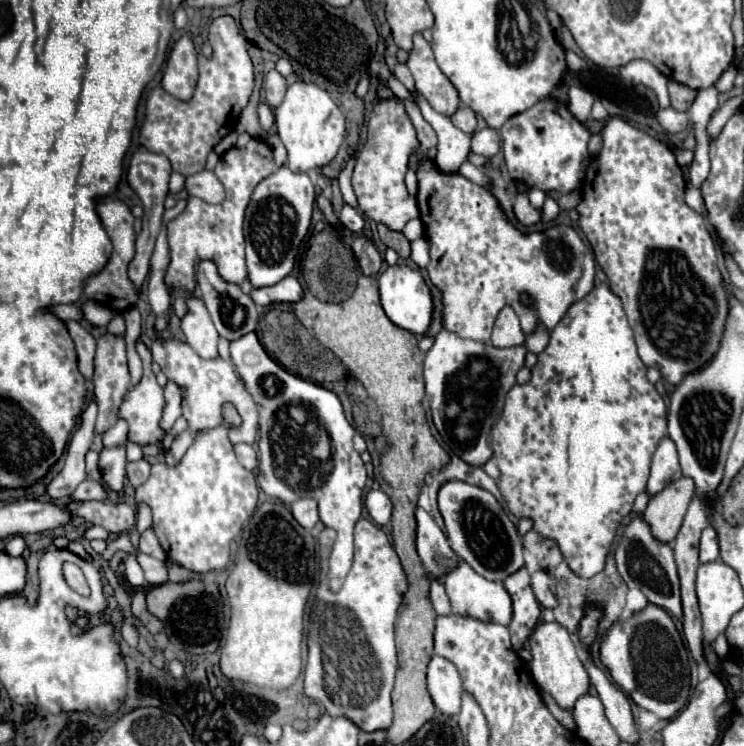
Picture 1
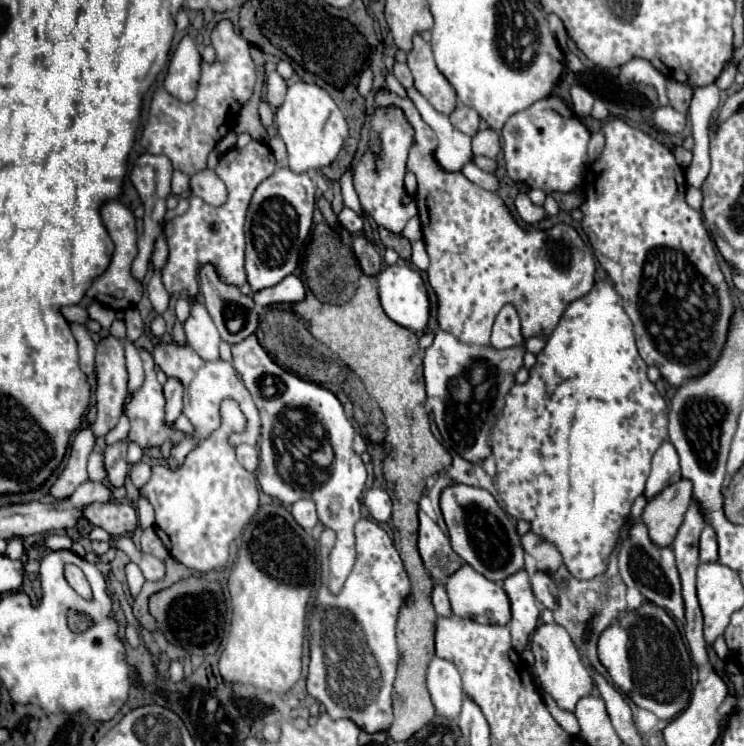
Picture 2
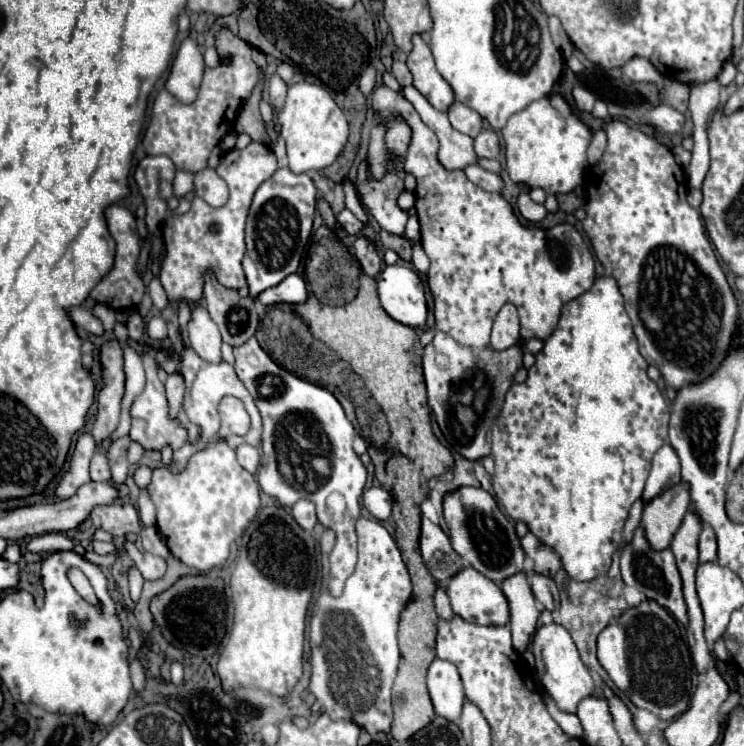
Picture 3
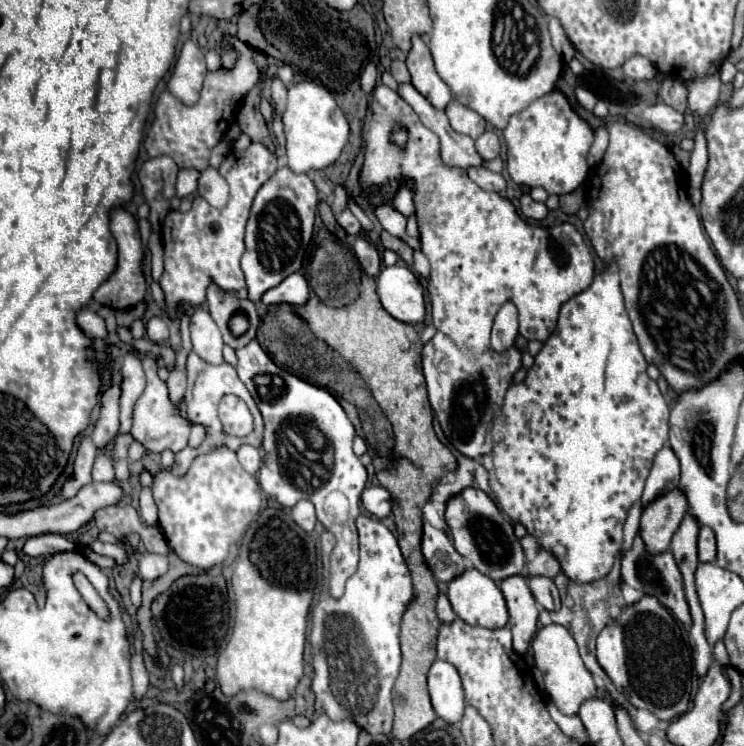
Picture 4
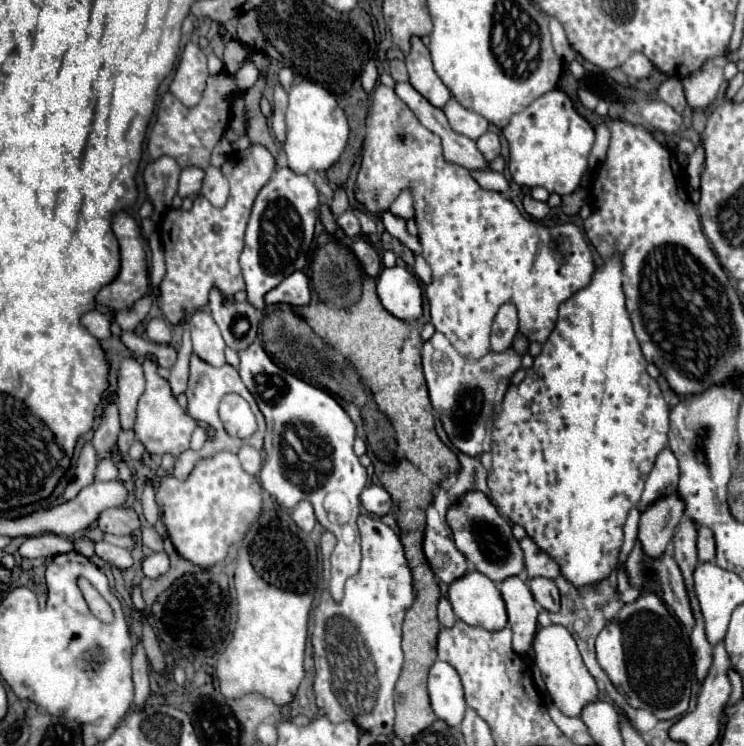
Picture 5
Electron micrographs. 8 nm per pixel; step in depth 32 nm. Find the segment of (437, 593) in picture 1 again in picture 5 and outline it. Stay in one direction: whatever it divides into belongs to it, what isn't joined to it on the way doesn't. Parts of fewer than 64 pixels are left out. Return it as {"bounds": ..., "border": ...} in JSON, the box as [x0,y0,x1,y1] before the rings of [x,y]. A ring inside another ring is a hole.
{"bounds":[438,598,456,628],"border":[[[440,598],[440,604],[438,604],[438,620],[444,628],[452,628],[452,624],[456,622],[456,616],[452,612],[452,606],[446,598]]]}

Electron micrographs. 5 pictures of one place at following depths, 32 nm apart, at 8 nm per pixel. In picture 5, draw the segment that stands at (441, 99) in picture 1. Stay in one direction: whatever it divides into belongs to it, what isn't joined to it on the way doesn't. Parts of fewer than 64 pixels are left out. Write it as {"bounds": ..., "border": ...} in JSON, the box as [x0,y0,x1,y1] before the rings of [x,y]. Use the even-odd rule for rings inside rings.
{"bounds":[406,36,450,108],"border":[[[412,36],[412,48],[406,54],[406,68],[410,84],[436,108],[442,108],[450,100],[450,90],[436,76],[430,60],[430,52],[418,36]]]}

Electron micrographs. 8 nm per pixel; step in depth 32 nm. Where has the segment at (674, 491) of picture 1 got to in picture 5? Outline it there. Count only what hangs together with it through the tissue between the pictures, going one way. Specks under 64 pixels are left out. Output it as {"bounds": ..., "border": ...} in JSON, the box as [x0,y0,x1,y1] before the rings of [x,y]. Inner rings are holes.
{"bounds":[638,494,684,556],"border":[[[670,494],[660,498],[640,516],[638,542],[644,548],[646,556],[662,556],[668,550],[668,544],[674,536],[674,530],[684,514],[684,502]]]}

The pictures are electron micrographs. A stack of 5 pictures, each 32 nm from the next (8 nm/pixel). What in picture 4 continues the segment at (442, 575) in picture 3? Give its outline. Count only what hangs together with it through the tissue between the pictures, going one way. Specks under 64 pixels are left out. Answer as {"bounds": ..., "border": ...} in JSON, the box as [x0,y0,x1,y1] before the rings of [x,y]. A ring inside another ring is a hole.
{"bounds":[422,522,466,582],"border":[[[424,522],[422,552],[430,572],[440,582],[450,582],[456,576],[460,576],[460,572],[466,570],[466,562],[456,552],[452,540],[442,530],[432,528],[428,522]]]}

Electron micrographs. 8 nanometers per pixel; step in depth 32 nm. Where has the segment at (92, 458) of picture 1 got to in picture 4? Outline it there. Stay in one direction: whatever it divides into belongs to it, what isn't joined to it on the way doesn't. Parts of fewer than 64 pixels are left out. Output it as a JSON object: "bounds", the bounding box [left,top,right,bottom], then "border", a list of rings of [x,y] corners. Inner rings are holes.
{"bounds":[92,454,114,480],"border":[[[98,454],[92,470],[94,480],[114,480],[114,468],[112,468],[112,458],[106,454]]]}

